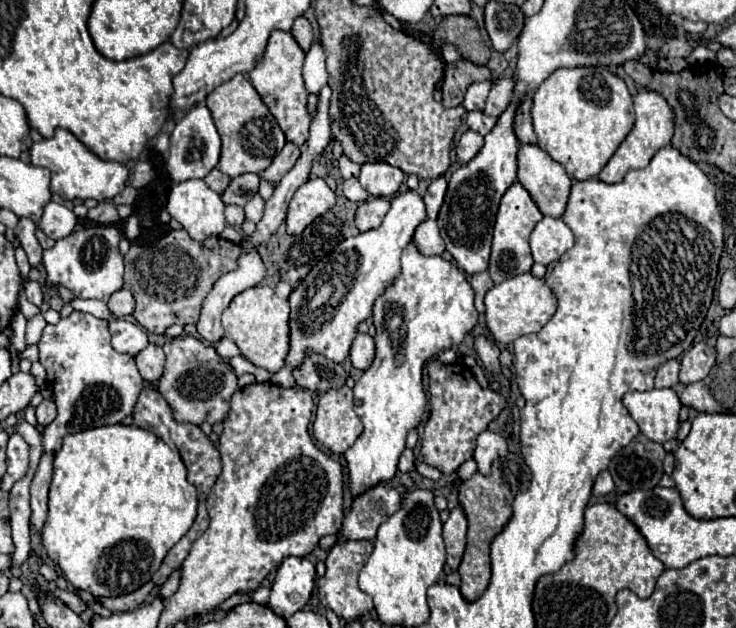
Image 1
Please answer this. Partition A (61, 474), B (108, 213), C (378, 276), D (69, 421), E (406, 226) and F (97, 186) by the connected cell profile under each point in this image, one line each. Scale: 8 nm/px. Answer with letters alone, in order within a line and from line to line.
A
B
C E
D
F

